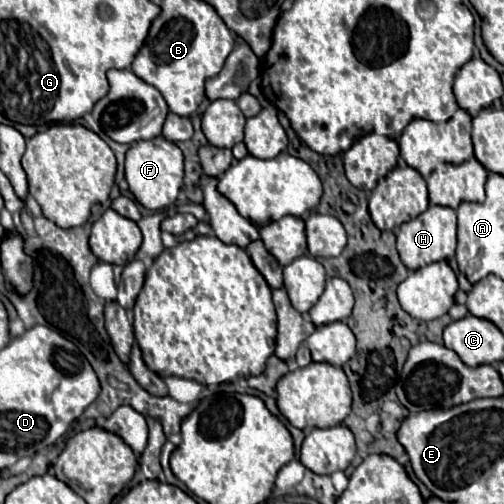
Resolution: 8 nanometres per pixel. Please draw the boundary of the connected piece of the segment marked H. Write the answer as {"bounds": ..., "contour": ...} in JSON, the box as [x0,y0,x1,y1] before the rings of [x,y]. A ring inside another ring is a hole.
{"bounds":[396,205,456,271],"contour":[[[430,205],[416,219],[402,223],[396,229],[396,249],[398,249],[400,261],[410,271],[436,263],[436,261],[450,259],[456,251],[456,213],[454,213],[454,209],[442,207],[442,205]]]}

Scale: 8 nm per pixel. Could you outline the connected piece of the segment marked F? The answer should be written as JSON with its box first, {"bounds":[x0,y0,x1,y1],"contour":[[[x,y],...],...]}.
{"bounds":[126,137,184,211],"contour":[[[154,137],[150,141],[134,143],[126,153],[126,181],[134,199],[150,211],[160,211],[172,205],[178,199],[184,179],[182,161],[184,161],[182,151],[172,141],[166,141],[164,137]]]}

